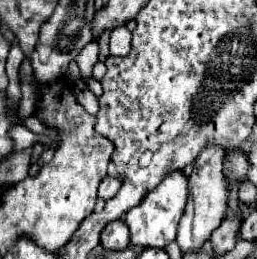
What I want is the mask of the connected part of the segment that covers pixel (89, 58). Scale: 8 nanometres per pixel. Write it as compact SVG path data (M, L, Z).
M89 42L89 44L81 50L81 54L77 54L75 62L77 62L77 66L79 66L79 72L81 72L83 82L87 82L87 80L91 78L91 70L93 70L93 66L97 64L97 60L99 60L99 46L97 46L97 42Z

